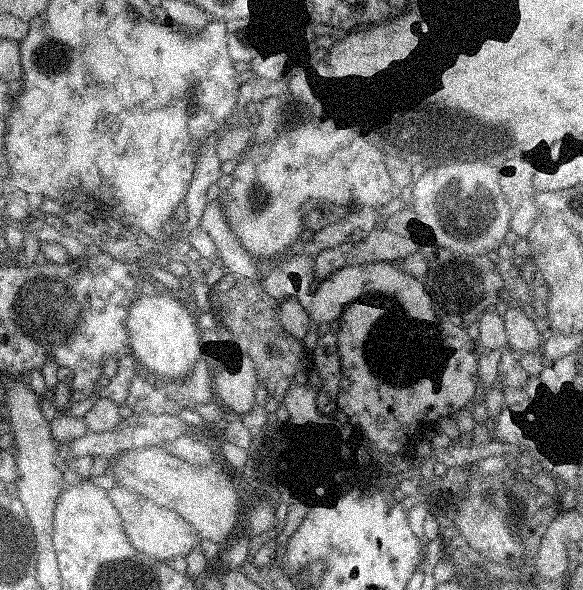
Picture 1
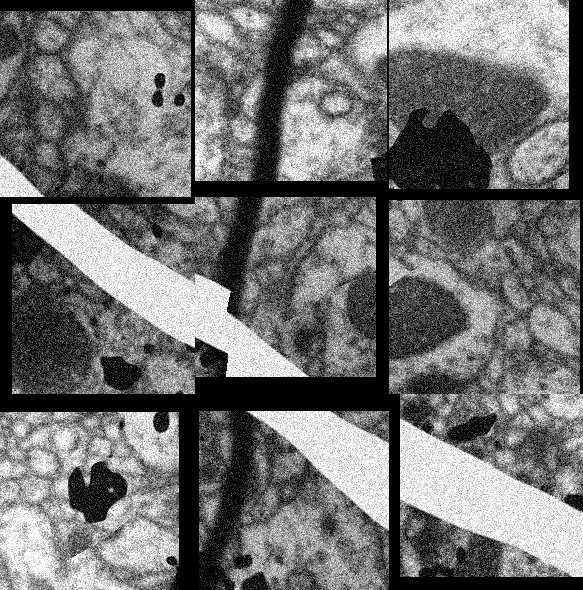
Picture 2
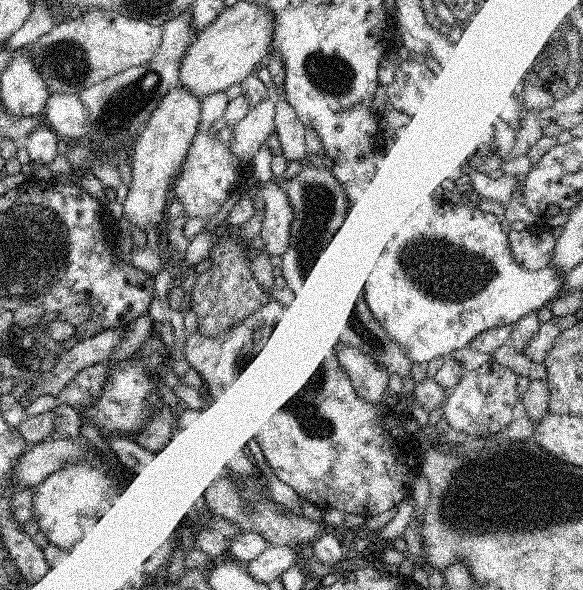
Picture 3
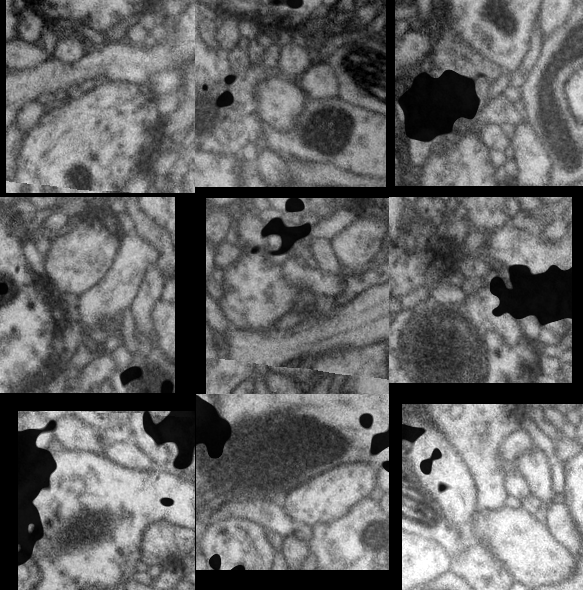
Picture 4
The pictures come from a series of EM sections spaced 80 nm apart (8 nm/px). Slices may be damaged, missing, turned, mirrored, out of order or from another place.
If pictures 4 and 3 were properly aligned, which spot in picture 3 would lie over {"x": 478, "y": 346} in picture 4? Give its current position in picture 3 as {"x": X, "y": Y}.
{"x": 60, "y": 252}

